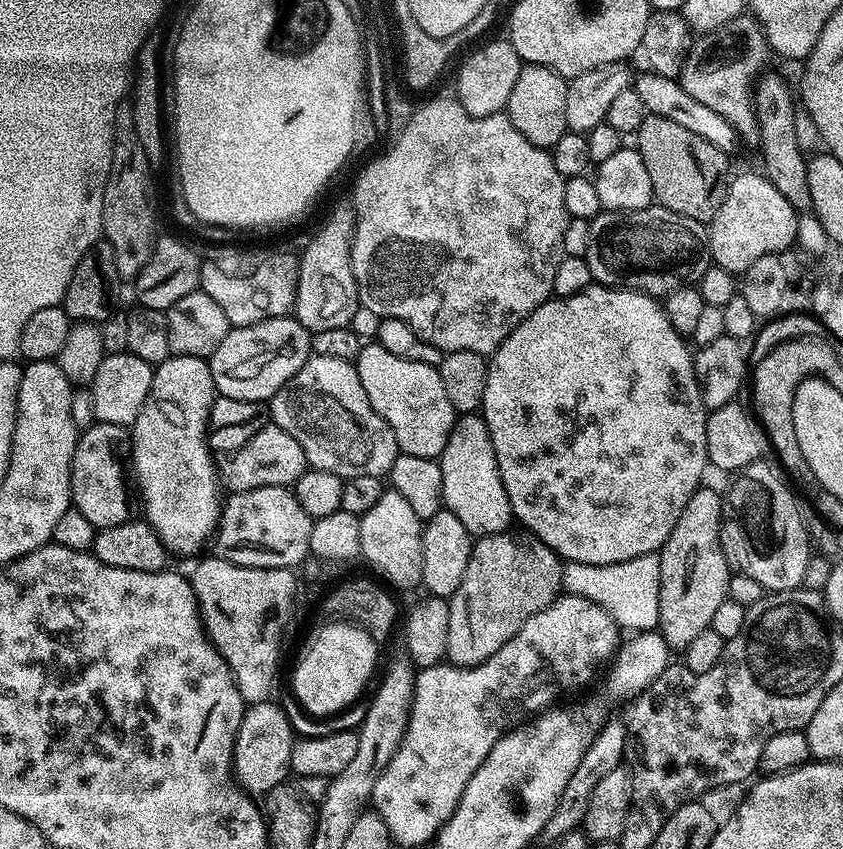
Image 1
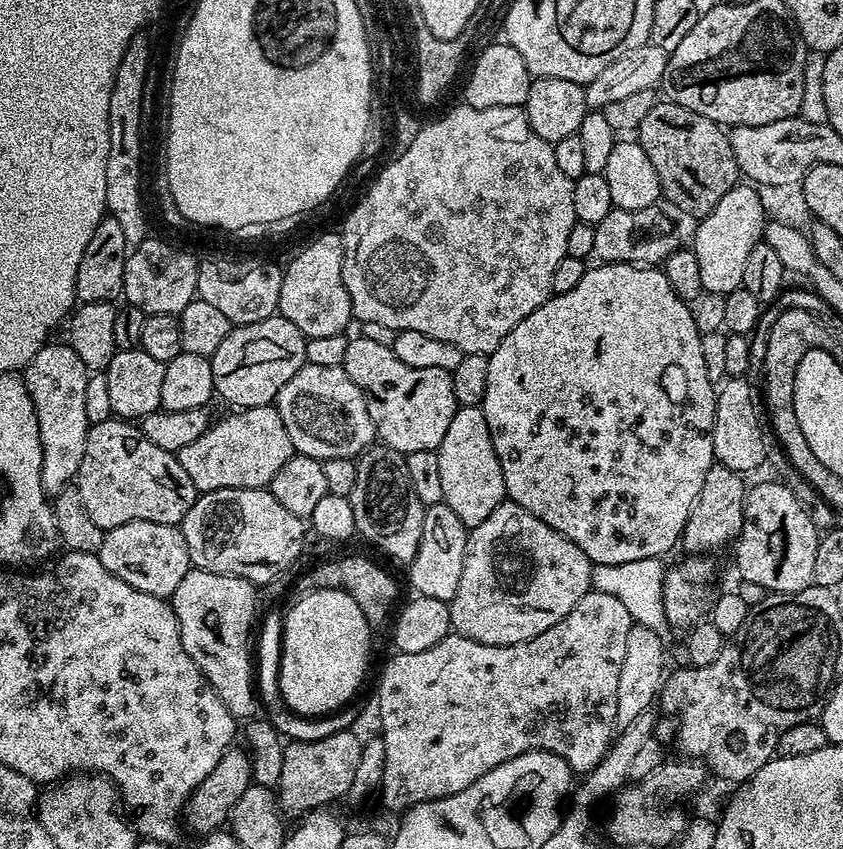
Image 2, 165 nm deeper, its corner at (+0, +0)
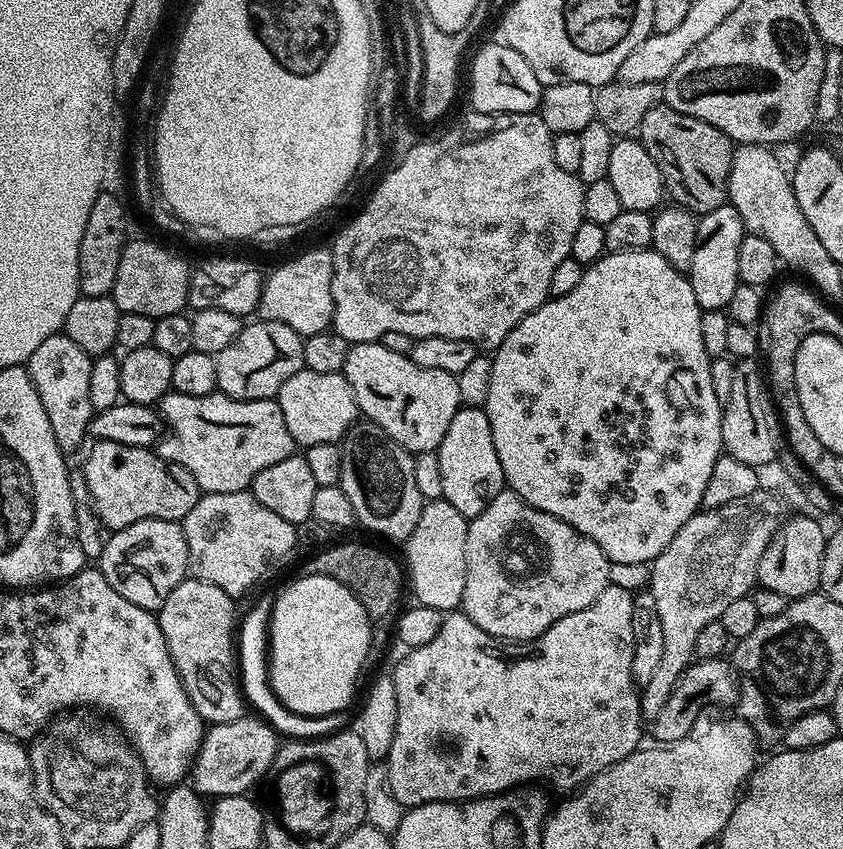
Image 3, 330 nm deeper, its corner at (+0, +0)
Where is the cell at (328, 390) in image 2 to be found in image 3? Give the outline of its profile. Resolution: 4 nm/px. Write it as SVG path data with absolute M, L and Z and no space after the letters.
M302 370L286 378L278 393L278 403L282 418L286 418L286 430L290 430L293 441L300 446L343 441L348 429L358 420L354 390L350 390L350 382L346 382L343 372L314 374Z

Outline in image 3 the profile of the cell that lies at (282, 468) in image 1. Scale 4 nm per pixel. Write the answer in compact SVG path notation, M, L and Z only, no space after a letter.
M170 390L159 400L158 411L166 425L166 434L161 435L154 450L169 464L185 468L204 494L230 494L251 489L252 480L259 472L266 470L266 466L274 466L274 462L282 462L282 458L294 452L292 435L286 430L286 418L282 418L282 410L275 399L235 400L219 390L209 396L191 396Z

